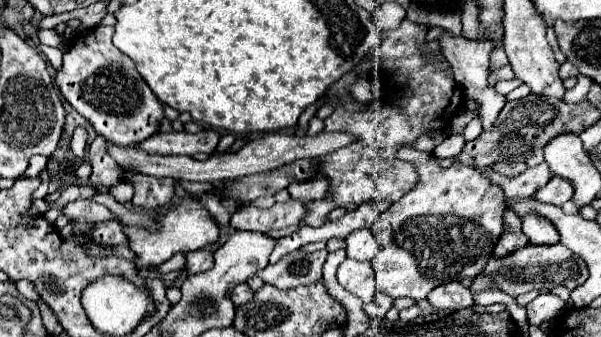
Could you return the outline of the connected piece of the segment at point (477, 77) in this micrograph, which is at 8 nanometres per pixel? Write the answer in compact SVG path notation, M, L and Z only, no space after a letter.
M447 33L447 35L439 41L439 45L441 45L441 51L443 51L447 63L449 63L451 69L453 69L453 77L455 77L457 85L463 87L465 97L471 99L471 101L477 101L477 105L479 105L479 107L477 107L477 117L481 117L483 129L485 129L485 131L491 131L491 129L495 127L495 119L497 119L499 111L503 109L503 105L505 105L505 101L507 101L505 95L497 93L495 87L491 87L489 81L487 81L487 77L489 77L489 57L491 57L493 49L497 47L497 43L491 41L491 39L487 39L487 41L471 41L471 39L453 37L451 33Z

